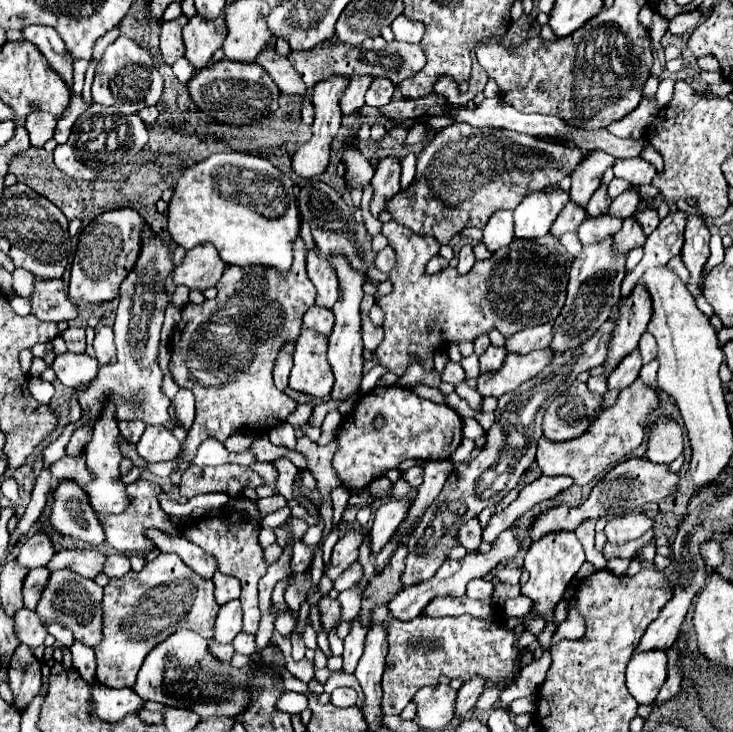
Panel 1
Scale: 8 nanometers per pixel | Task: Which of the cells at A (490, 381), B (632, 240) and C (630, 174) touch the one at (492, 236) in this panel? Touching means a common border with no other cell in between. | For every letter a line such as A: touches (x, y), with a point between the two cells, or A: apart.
A: apart
B: apart
C: apart

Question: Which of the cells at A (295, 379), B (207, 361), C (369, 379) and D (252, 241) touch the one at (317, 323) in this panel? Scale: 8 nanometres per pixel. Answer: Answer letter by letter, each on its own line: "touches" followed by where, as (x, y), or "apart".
A: touches (315, 331)
B: touches (304, 313)
C: apart
D: apart

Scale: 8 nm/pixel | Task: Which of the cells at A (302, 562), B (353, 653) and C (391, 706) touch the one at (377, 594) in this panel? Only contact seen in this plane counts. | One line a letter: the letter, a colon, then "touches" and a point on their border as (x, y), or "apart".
A: apart
B: touches (360, 624)
C: touches (373, 609)

